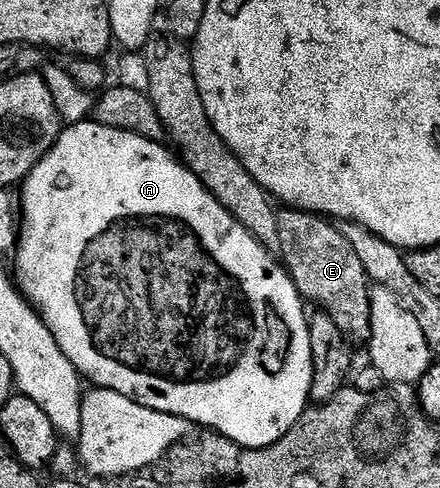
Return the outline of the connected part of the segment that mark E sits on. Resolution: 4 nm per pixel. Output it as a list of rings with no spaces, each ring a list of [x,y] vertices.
[[[298,208],[279,211],[278,225],[280,242],[277,251],[302,299],[311,305],[318,304],[314,306],[327,312],[336,326],[340,326],[347,340],[369,341],[372,326],[372,281],[364,270],[364,265],[360,263],[356,250],[352,250],[352,245],[348,243],[348,238],[344,238],[344,234],[340,234],[338,227],[329,219],[312,212],[301,212]]]

